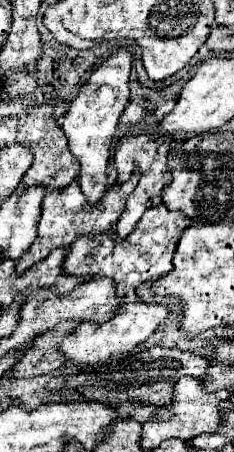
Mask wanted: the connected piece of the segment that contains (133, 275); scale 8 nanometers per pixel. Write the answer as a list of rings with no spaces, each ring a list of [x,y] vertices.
[[[157,202],[141,216],[133,232],[125,238],[119,238],[115,230],[111,230],[109,234],[101,234],[101,238],[77,238],[77,242],[73,242],[67,252],[65,272],[73,276],[83,276],[87,280],[95,276],[109,276],[115,280],[117,294],[125,296],[137,290],[137,286],[147,282],[149,278],[165,276],[173,270],[173,252],[187,226],[189,218],[185,218],[185,214],[171,212],[165,208],[163,202]]]

